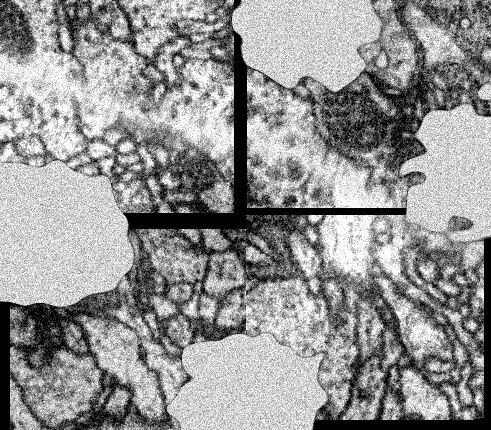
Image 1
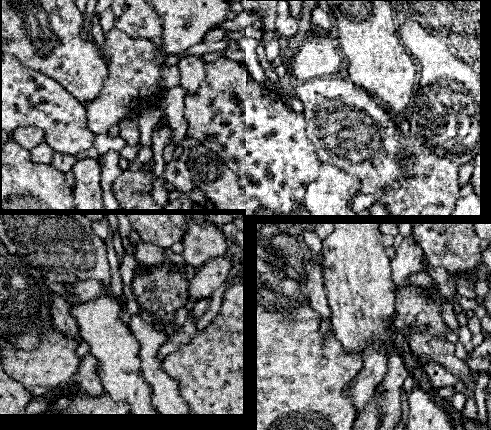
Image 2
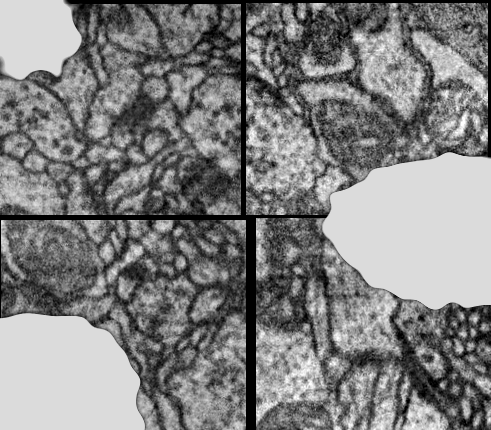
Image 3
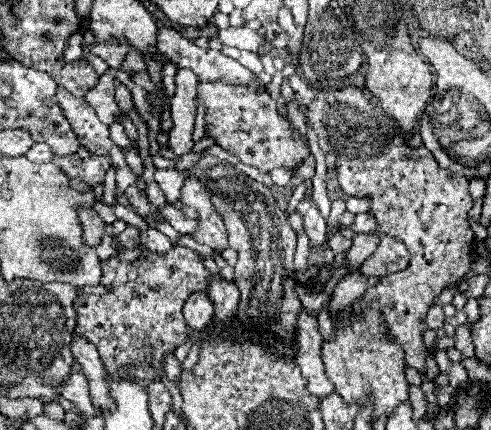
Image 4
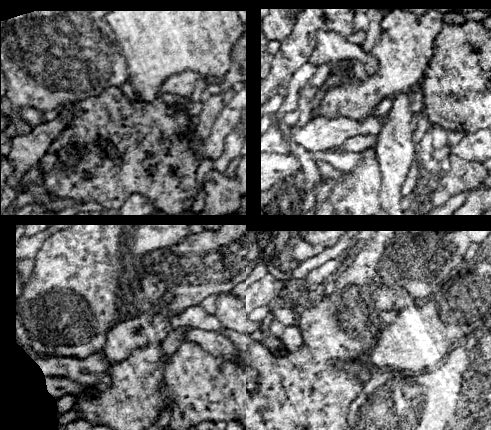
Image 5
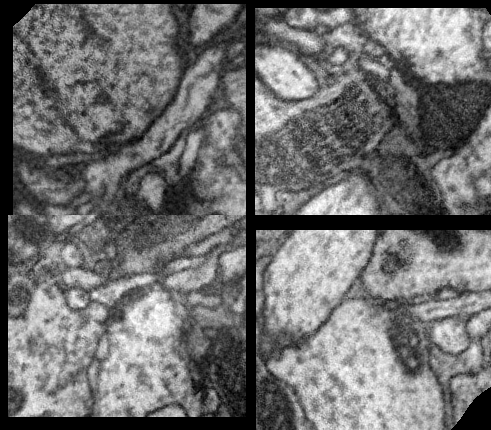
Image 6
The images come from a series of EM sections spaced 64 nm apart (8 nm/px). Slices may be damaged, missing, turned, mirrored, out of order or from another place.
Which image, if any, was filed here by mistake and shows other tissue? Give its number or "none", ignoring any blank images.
6

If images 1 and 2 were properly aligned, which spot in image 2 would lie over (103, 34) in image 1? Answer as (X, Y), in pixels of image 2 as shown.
(126, 33)

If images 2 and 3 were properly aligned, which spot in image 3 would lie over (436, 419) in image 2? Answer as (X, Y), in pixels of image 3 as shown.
(435, 414)

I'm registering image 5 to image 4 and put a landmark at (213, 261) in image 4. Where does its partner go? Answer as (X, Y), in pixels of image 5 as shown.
(192, 209)

